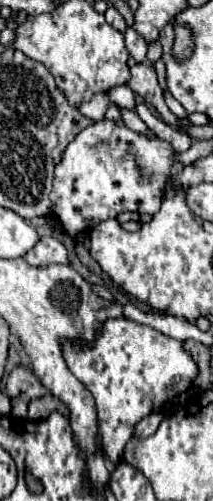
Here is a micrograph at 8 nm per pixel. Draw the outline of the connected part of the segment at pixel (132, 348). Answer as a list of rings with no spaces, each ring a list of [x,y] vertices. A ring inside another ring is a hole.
[[[125,317],[107,319],[101,325],[101,333],[95,337],[93,347],[63,341],[63,353],[69,371],[85,383],[97,401],[99,433],[111,463],[119,463],[135,425],[155,407],[161,407],[171,397],[183,393],[197,377],[197,365],[193,357],[185,353],[181,341]]]

